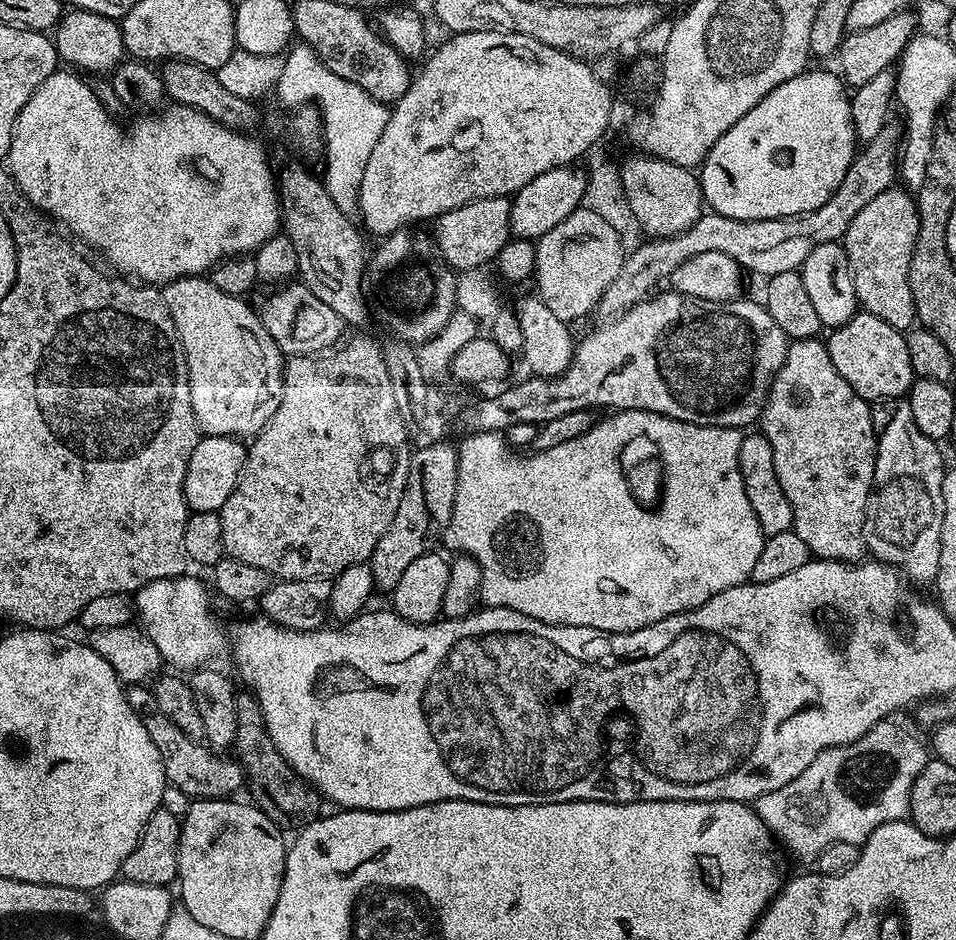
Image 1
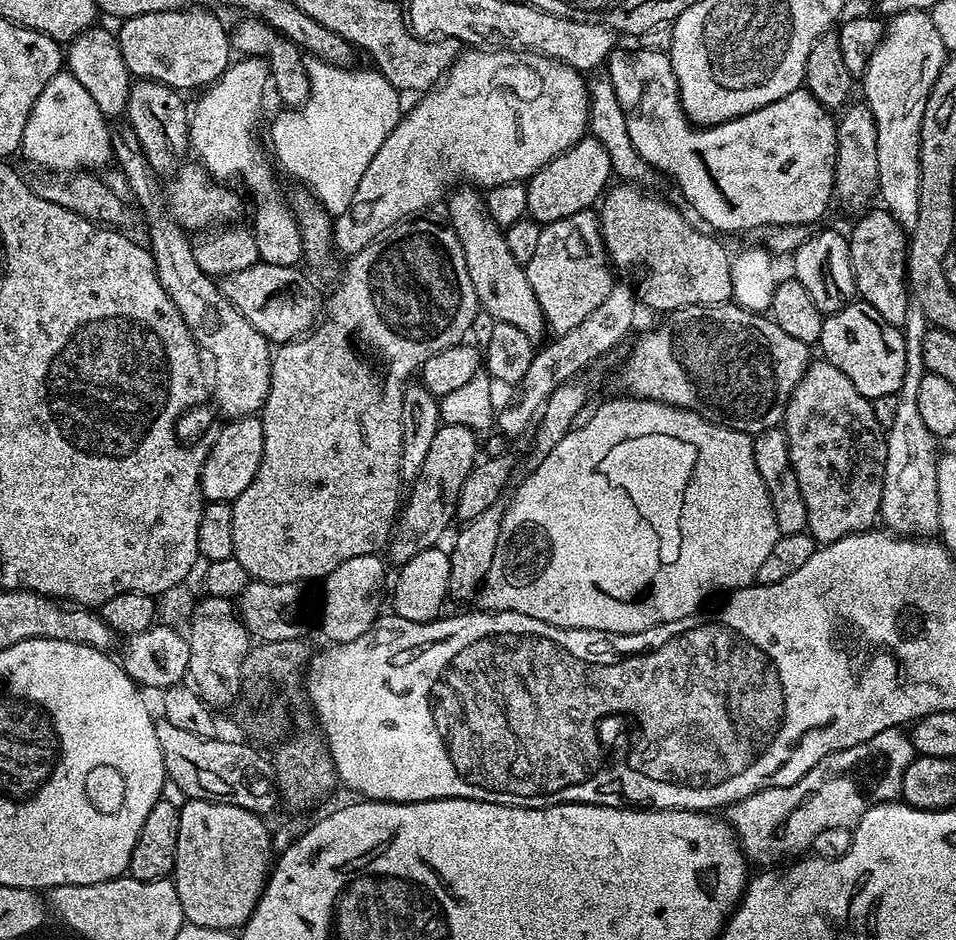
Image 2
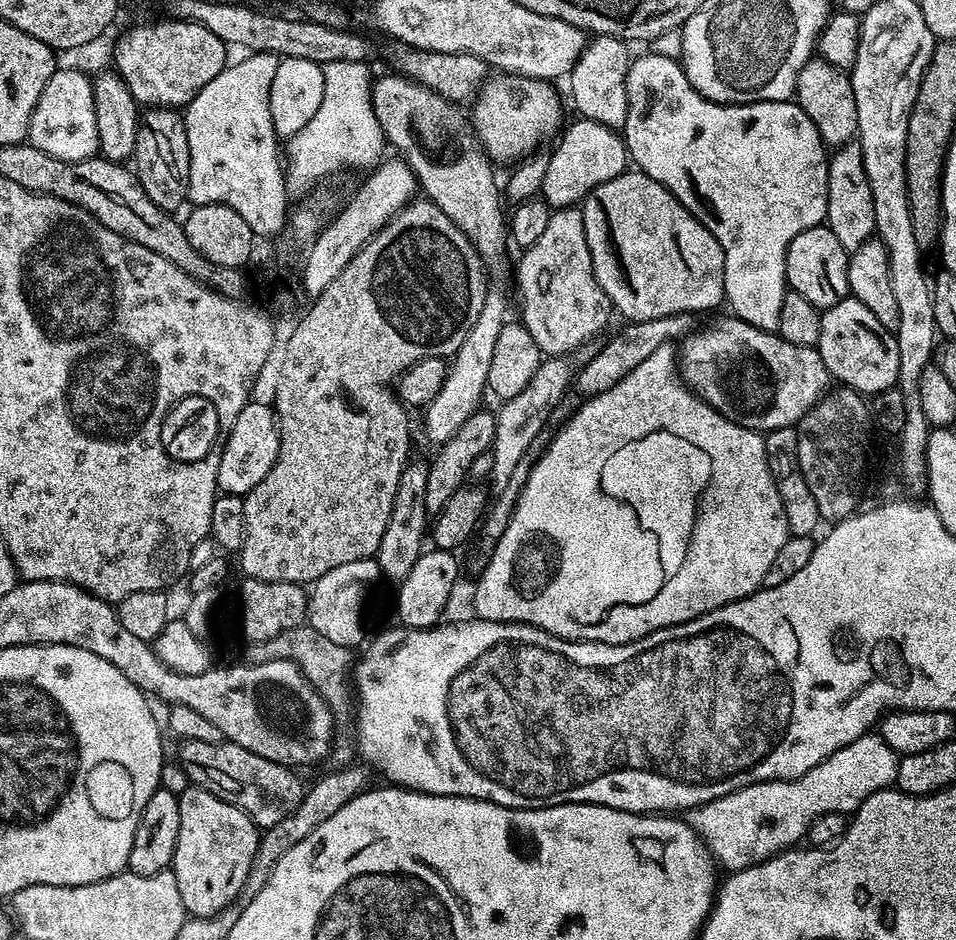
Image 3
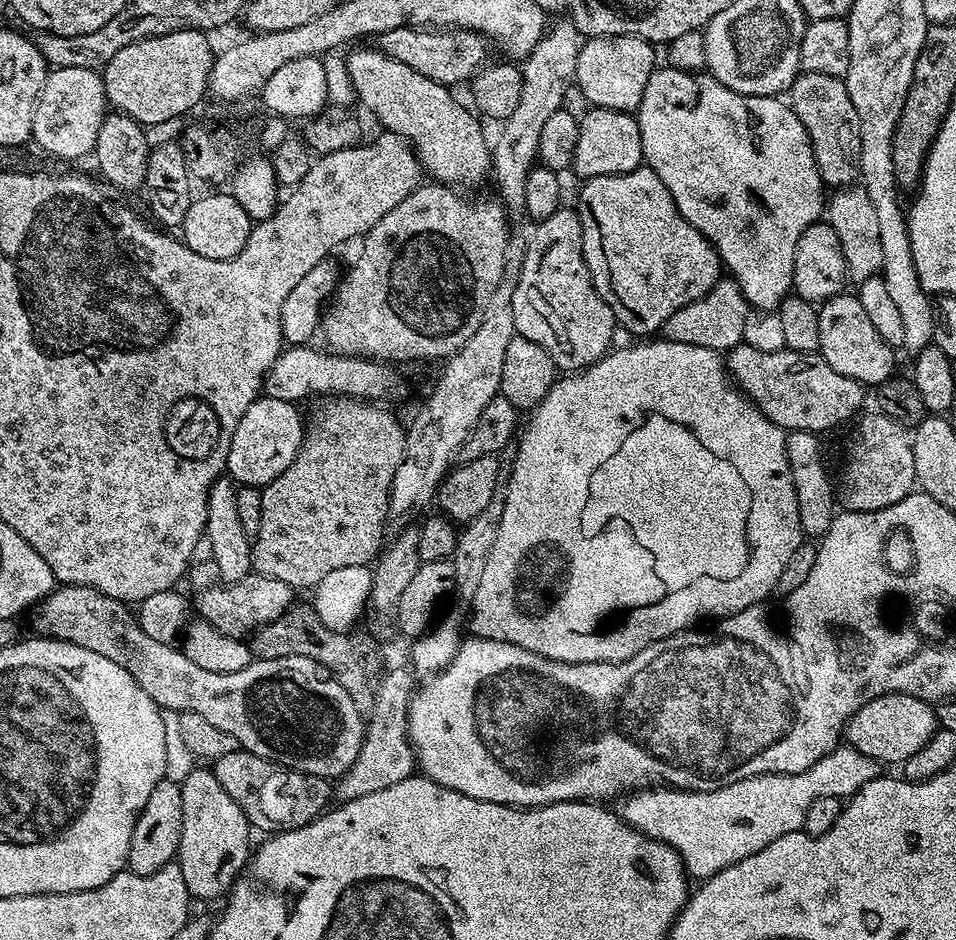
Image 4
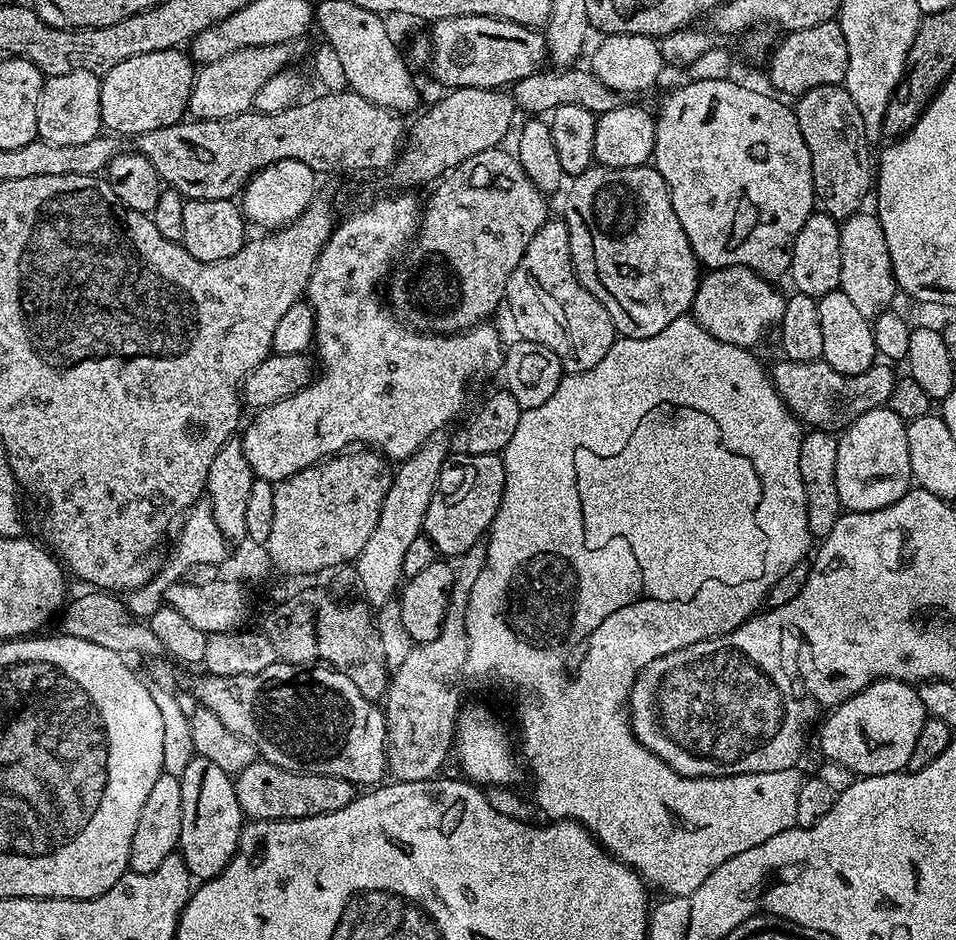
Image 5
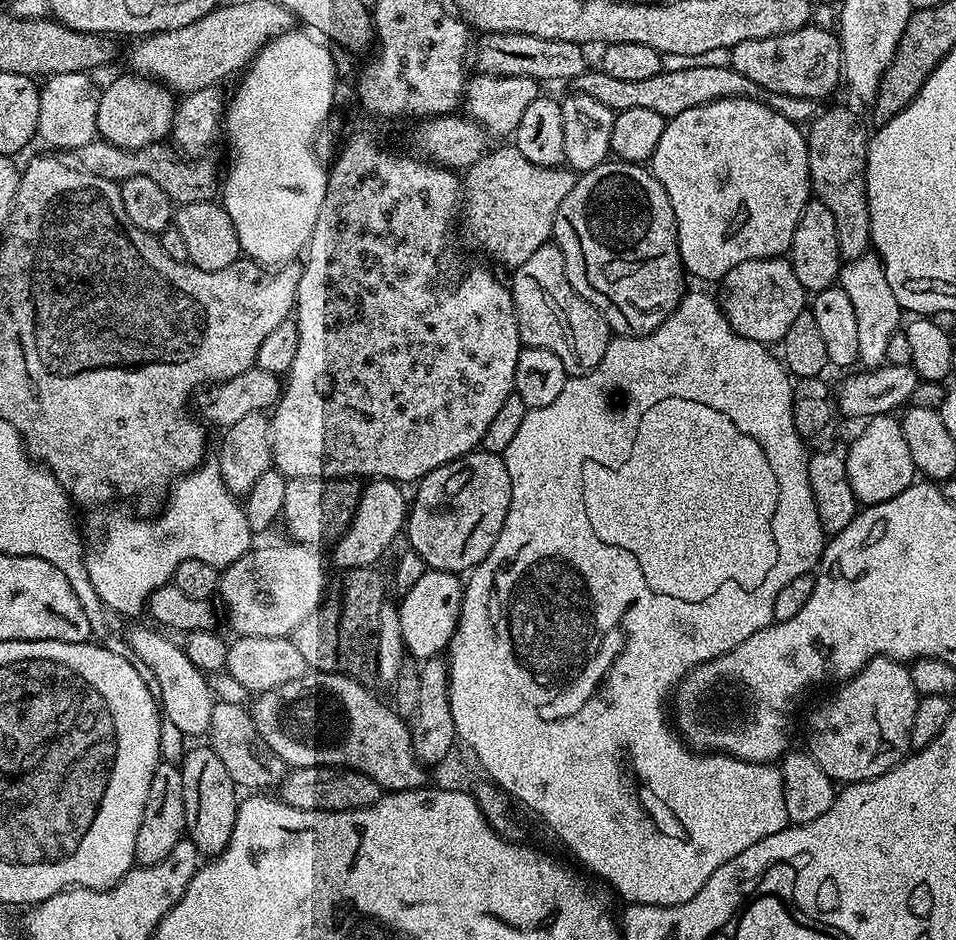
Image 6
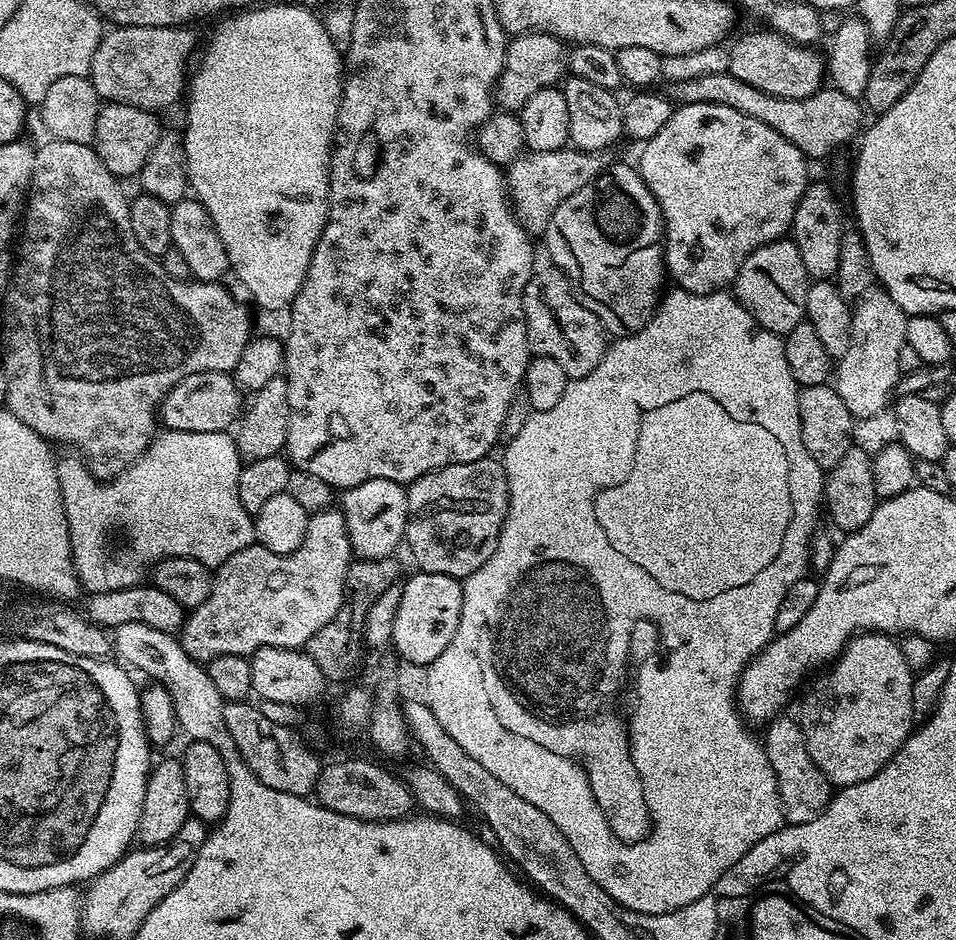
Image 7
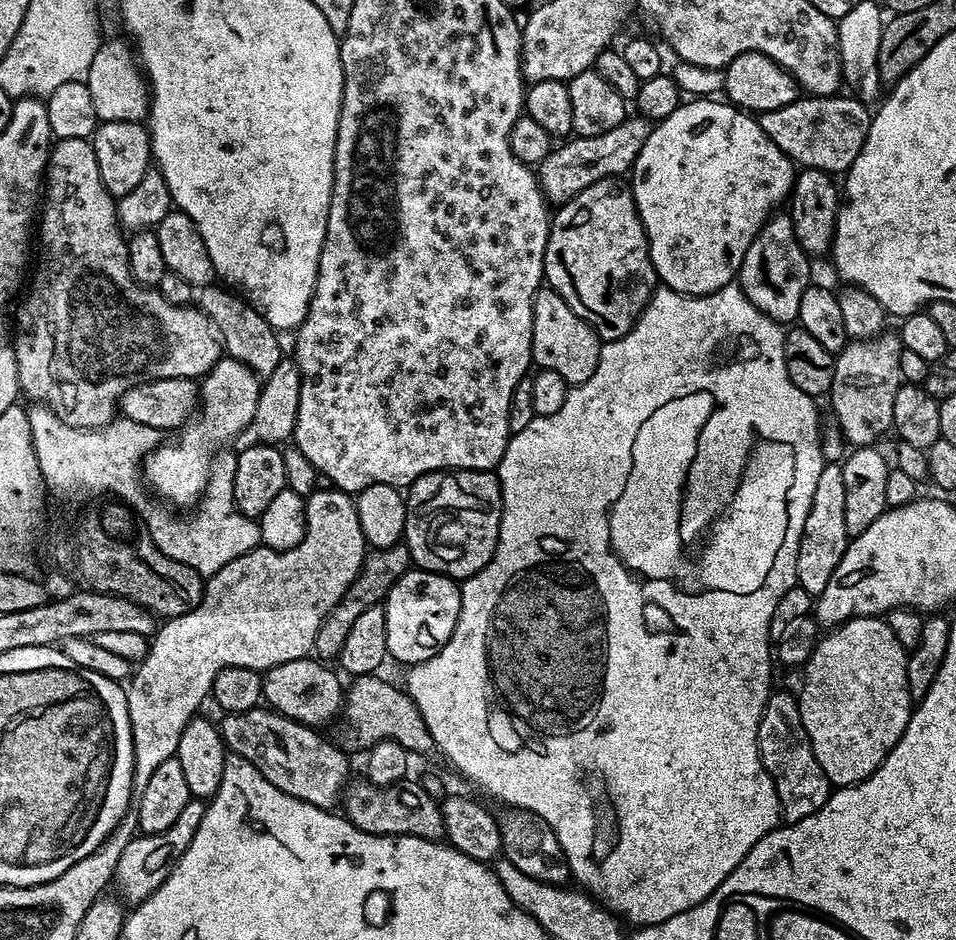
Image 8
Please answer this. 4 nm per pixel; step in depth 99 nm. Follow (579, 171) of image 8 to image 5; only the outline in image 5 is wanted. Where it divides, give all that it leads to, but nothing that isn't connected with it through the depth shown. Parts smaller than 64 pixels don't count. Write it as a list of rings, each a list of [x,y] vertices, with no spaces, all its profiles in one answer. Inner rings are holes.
[[[501,146],[490,150],[482,150],[478,154],[466,158],[458,167],[447,173],[431,189],[433,192],[429,194],[428,200],[426,196],[423,201],[420,223],[414,233],[414,239],[399,263],[393,267],[390,279],[386,284],[386,296],[390,301],[392,311],[397,313],[409,328],[433,336],[451,336],[454,332],[465,332],[468,328],[473,328],[475,324],[485,323],[495,314],[496,307],[499,304],[501,307],[505,303],[506,282],[510,282],[510,274],[514,270],[514,266],[518,266],[518,262],[522,262],[522,254],[526,254],[526,246],[530,246],[530,238],[534,238],[534,234],[538,234],[540,227],[550,219],[548,204],[544,201],[547,200],[545,193],[536,189],[534,182],[530,178],[526,178],[526,170],[522,170],[520,161],[516,159],[509,149],[508,152],[506,149],[507,147]]]

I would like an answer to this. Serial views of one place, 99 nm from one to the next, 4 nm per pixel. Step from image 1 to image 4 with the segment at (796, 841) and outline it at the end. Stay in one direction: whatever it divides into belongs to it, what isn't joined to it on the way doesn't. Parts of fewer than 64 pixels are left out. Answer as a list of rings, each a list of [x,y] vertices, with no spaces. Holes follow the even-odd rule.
[[[838,746],[814,762],[810,770],[802,770],[793,776],[751,776],[709,792],[684,792],[681,788],[667,786],[641,788],[627,797],[629,800],[618,808],[618,812],[632,828],[676,849],[689,877],[696,879],[697,876],[697,881],[703,882],[726,870],[726,866],[734,866],[734,862],[742,862],[742,858],[750,858],[750,854],[758,854],[758,850],[770,846],[774,838],[801,831],[806,810],[810,810],[810,802],[814,802],[814,798],[850,797],[881,772],[881,765],[866,754]]]

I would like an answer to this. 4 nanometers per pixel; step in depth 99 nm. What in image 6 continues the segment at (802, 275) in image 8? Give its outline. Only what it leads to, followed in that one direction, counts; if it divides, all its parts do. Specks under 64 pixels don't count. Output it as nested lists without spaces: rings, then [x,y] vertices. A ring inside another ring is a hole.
[[[784,256],[738,262],[738,266],[731,268],[719,281],[718,288],[719,306],[732,329],[759,344],[779,345],[794,318],[806,311],[804,287],[794,275],[791,259]]]

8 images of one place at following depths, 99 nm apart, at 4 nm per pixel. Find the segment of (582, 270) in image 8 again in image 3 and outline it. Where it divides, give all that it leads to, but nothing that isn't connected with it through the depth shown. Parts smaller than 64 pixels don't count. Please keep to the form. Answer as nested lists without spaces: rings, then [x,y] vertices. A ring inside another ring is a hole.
[[[625,170],[618,178],[610,178],[610,182],[602,182],[602,186],[592,189],[589,196],[584,197],[582,201],[582,211],[586,226],[586,246],[590,246],[590,258],[594,266],[594,274],[598,278],[598,286],[602,286],[602,290],[610,298],[613,309],[619,315],[621,312],[625,316],[623,318],[625,321],[650,322],[654,318],[666,318],[670,314],[683,312],[701,314],[700,312],[708,312],[711,308],[725,303],[724,251],[718,238],[714,238],[714,234],[710,234],[710,230],[706,230],[706,226],[702,226],[702,222],[698,222],[698,218],[694,218],[694,214],[690,214],[690,210],[686,210],[686,206],[682,206],[682,202],[678,202],[674,194],[670,194],[670,190],[654,178],[650,178],[639,170]]]

